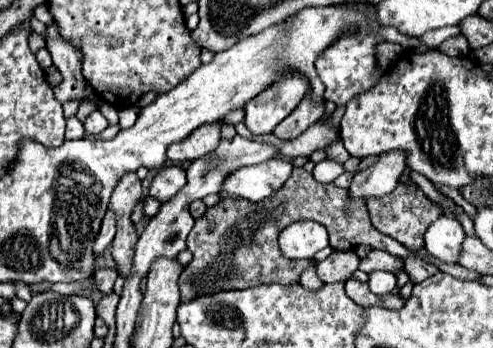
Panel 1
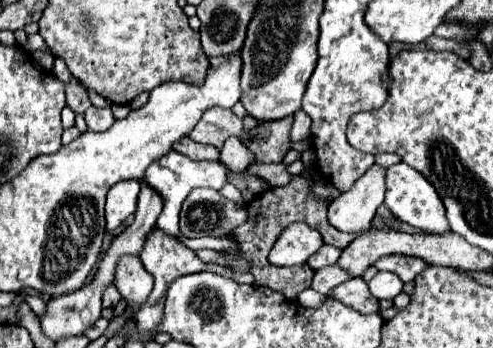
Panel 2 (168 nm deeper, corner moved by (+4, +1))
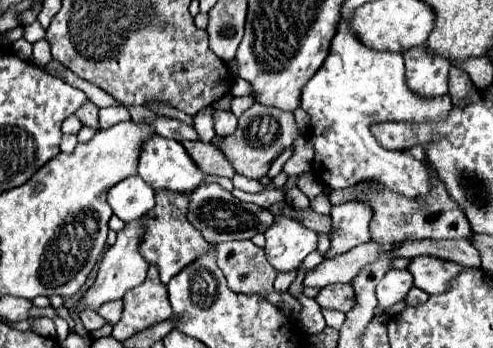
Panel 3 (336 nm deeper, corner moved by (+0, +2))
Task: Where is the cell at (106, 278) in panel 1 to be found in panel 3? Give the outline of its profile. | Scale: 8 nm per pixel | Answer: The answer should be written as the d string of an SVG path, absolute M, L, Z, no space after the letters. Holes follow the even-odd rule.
M113 300L113 302L107 302L103 304L103 308L99 308L99 314L109 322L109 324L115 324L119 320L123 312L123 302L121 300Z

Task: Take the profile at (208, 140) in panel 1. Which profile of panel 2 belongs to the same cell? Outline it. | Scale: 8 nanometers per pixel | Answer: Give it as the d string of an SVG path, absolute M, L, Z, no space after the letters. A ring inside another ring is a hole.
M183 139L183 141L177 141L173 145L175 151L187 155L189 159L195 159L195 161L219 161L219 149L211 147L211 145L201 145L201 143L195 143L191 139Z

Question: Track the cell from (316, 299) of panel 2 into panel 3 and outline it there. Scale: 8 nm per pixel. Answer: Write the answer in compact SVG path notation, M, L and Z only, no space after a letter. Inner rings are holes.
M321 308L321 314L323 314L323 318L325 318L325 322L327 322L327 326L331 326L331 328L341 328L341 324L343 324L343 320L345 320L345 314L341 314L341 312L337 312L337 310L329 310L329 308Z

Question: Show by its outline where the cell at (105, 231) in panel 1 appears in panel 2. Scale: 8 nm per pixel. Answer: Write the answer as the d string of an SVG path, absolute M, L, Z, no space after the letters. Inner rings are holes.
M123 181L113 185L113 189L107 193L107 205L105 205L107 229L119 227L129 215L135 213L139 189L141 189L139 181Z

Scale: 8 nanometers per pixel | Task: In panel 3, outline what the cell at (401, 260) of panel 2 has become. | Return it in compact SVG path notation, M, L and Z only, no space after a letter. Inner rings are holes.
M419 256L413 258L407 266L407 270L413 274L413 284L427 294L439 294L447 290L447 284L455 274L459 274L463 268L459 264L433 258L433 256Z

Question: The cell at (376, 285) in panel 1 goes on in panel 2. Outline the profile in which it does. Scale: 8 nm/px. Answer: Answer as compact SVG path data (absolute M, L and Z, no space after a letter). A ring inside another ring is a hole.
M379 271L371 281L369 281L369 289L373 293L373 297L381 299L395 299L401 291L403 291L403 281L389 271Z

